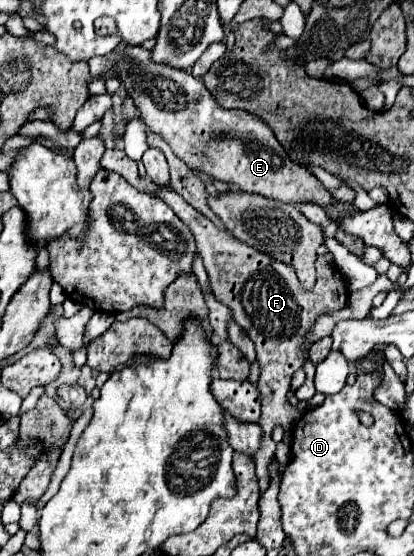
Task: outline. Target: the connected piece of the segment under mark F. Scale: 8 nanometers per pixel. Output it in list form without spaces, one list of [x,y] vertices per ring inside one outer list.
[[[123,149],[105,151],[101,157],[101,167],[107,171],[115,171],[123,175],[135,189],[161,197],[187,227],[195,235],[197,249],[203,257],[205,269],[209,273],[209,283],[215,297],[233,309],[233,319],[239,327],[245,329],[249,339],[255,343],[261,377],[257,389],[261,393],[261,421],[263,427],[263,445],[255,453],[257,477],[261,493],[267,491],[269,479],[269,465],[275,461],[275,441],[271,441],[271,431],[275,425],[283,425],[289,429],[301,417],[301,413],[287,403],[287,391],[291,387],[291,375],[297,369],[303,369],[305,361],[309,359],[309,347],[305,347],[305,335],[311,333],[319,315],[339,311],[347,305],[349,289],[343,273],[331,263],[331,255],[317,259],[317,283],[313,291],[305,291],[297,281],[293,267],[273,261],[269,255],[241,243],[239,239],[231,237],[231,233],[217,229],[205,215],[201,215],[195,207],[191,207],[177,191],[173,189],[159,189],[159,185],[151,185],[147,177],[137,173],[137,163],[131,161]]]

